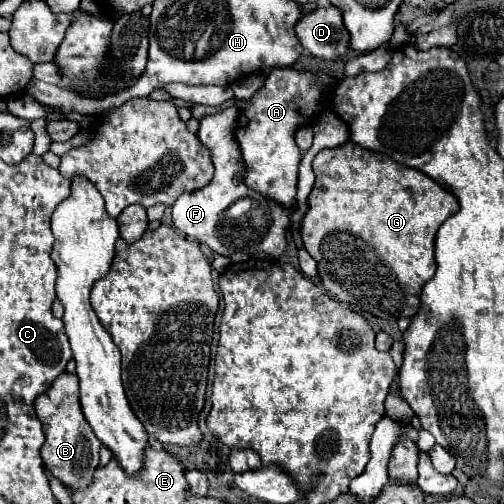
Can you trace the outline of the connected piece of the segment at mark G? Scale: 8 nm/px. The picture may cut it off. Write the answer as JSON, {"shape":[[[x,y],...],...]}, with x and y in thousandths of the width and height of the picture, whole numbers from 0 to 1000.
{"shape":[[[685,282],[681,290],[669,290],[669,294],[645,294],[637,298],[629,310],[625,310],[625,321],[621,321],[621,341],[629,349],[625,357],[625,369],[613,385],[613,417],[597,440],[597,472],[601,472],[601,484],[605,484],[605,496],[629,516],[629,536],[633,536],[633,556],[637,556],[637,567],[649,575],[649,583],[673,599],[681,599],[692,615],[716,623],[732,647],[744,655],[744,659],[772,659],[772,663],[788,663],[788,635],[792,631],[819,631],[831,615],[831,583],[835,583],[835,571],[843,560],[851,560],[863,544],[863,512],[859,512],[859,480],[863,480],[863,460],[871,456],[871,448],[891,433],[899,429],[907,417],[911,417],[911,401],[907,393],[887,381],[879,369],[867,369],[867,361],[851,349],[843,349],[839,341],[831,337],[819,337],[819,333],[804,333],[796,325],[788,325],[780,313],[772,313],[768,306],[756,306],[756,302],[740,302],[740,298],[728,298],[728,294],[716,294],[712,286],[704,282]]]}

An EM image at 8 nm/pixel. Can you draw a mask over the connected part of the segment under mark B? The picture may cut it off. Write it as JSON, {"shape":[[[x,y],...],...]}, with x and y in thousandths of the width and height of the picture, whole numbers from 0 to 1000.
{"shape":[[[125,738],[121,746],[113,746],[105,754],[101,770],[93,778],[77,782],[69,794],[69,817],[73,817],[73,829],[81,833],[85,857],[89,857],[89,881],[81,889],[85,921],[129,964],[141,964],[149,972],[169,968],[177,960],[177,952],[185,948],[185,933],[196,921],[196,889],[200,889],[200,877],[192,873],[192,865],[185,861],[185,849],[177,845],[177,837],[165,825],[153,774],[157,774],[153,742]]]}

